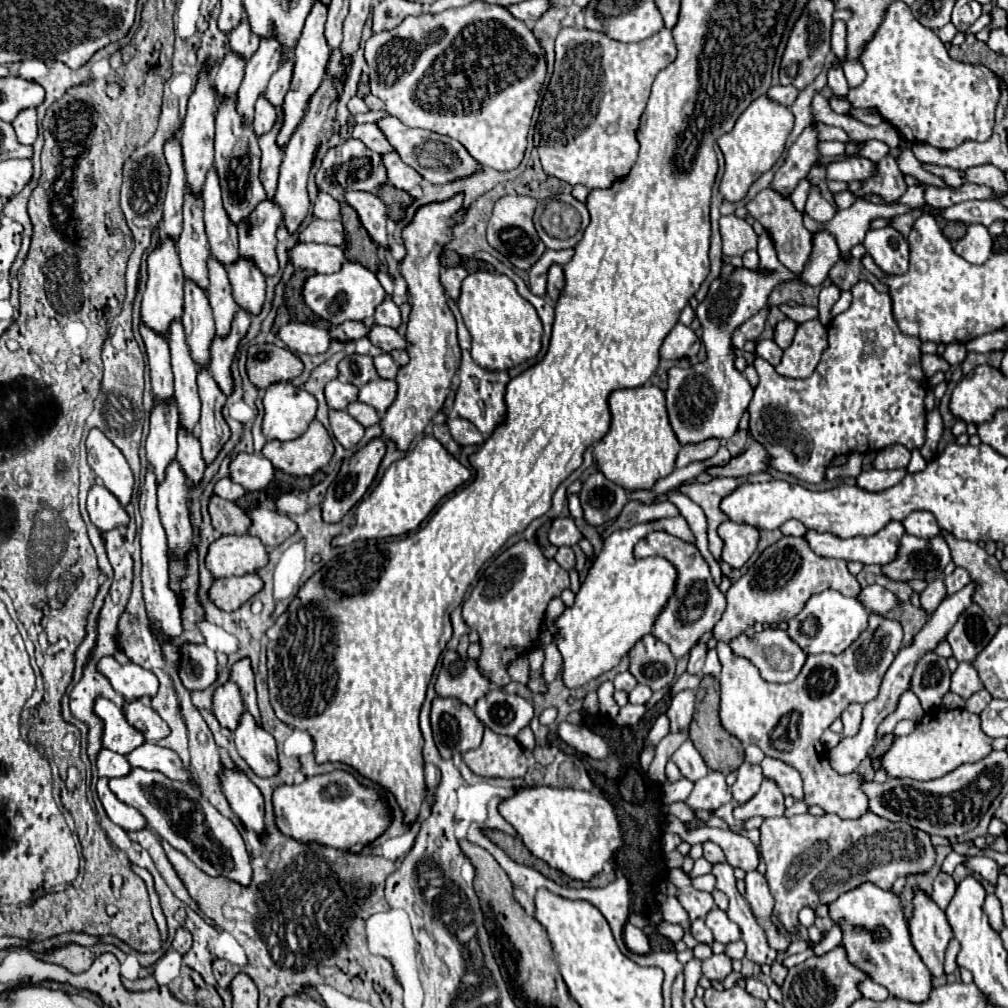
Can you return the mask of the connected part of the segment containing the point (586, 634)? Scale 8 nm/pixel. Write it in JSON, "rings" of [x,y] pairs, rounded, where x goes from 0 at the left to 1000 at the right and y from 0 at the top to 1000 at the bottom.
{"rings":[[[678,512],[630,520],[624,526],[610,526],[598,538],[598,546],[582,563],[570,599],[561,603],[561,607],[549,615],[549,633],[559,653],[557,673],[563,683],[574,683],[610,663],[630,637],[648,625],[650,611],[668,589],[672,567],[664,556],[654,552],[632,556],[628,552],[628,542],[646,526],[660,526],[676,536],[689,538]]]}

